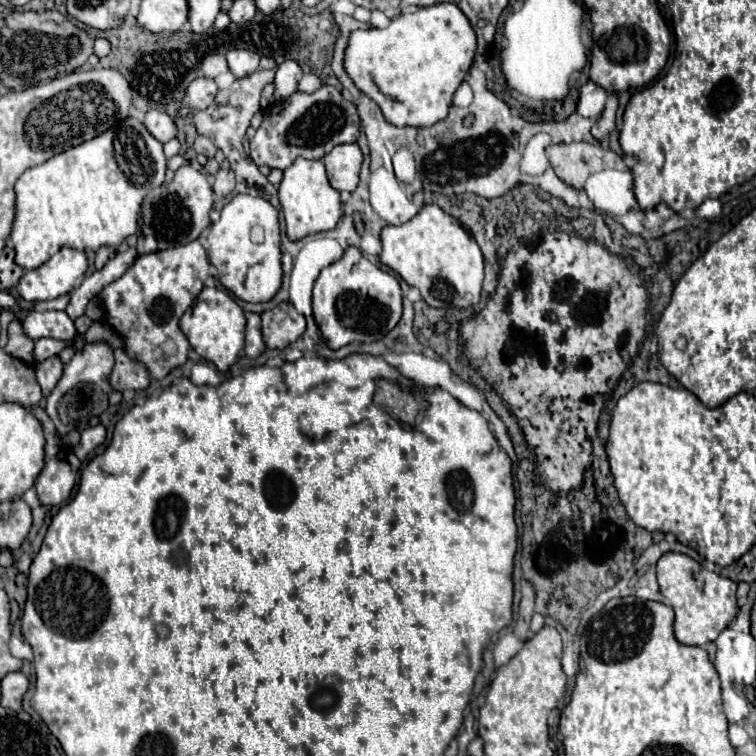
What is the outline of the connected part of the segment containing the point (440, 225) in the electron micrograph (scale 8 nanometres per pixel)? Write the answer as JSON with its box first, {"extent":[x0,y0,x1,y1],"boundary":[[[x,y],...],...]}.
{"extent":[380,205,484,307],"boundary":[[[424,205],[408,223],[404,223],[404,225],[398,225],[398,227],[394,227],[394,225],[386,225],[384,229],[382,229],[382,253],[380,253],[380,261],[384,263],[384,265],[388,265],[390,269],[394,269],[410,287],[416,287],[420,293],[422,293],[422,299],[428,303],[428,305],[432,305],[432,307],[472,307],[472,305],[476,305],[478,301],[480,301],[480,291],[482,291],[482,281],[484,281],[484,261],[482,261],[482,251],[480,251],[480,247],[478,247],[478,243],[474,241],[472,235],[464,229],[464,227],[456,221],[452,215],[448,215],[448,213],[444,213],[438,205]]]}

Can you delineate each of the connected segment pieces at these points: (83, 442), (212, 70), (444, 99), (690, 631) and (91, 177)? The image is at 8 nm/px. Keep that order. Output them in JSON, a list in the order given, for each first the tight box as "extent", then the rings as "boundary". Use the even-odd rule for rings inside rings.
[{"extent":[74,425,106,461],"boundary":[[[96,425],[96,427],[90,427],[86,431],[82,431],[82,437],[80,437],[80,443],[74,447],[74,455],[84,461],[98,445],[102,445],[106,441],[106,429],[104,425]]]},{"extent":[202,53,228,79],"boundary":[[[214,53],[214,55],[208,55],[204,61],[202,61],[202,75],[206,79],[216,79],[220,73],[226,73],[228,71],[228,65],[224,61],[224,55],[220,53]]]},{"extent":[344,3,476,127],"boundary":[[[436,3],[422,7],[418,13],[394,17],[386,29],[353,31],[344,68],[356,87],[380,105],[392,125],[430,127],[448,115],[452,95],[468,73],[474,53],[476,35],[462,9],[456,3]],[[376,81],[380,81],[380,89],[388,97],[378,90]]]},{"extent":[656,551,738,647],"boundary":[[[672,551],[664,553],[658,559],[656,575],[658,575],[660,593],[666,597],[668,605],[676,613],[674,635],[680,643],[704,647],[706,643],[714,641],[730,621],[734,621],[738,613],[734,581],[722,577],[720,573],[704,569],[684,553],[672,553]]]},{"extent":[12,117,166,271],"boundary":[[[128,117],[120,125],[108,129],[108,133],[86,141],[84,145],[72,147],[44,165],[36,165],[22,173],[16,181],[16,221],[12,227],[12,241],[16,249],[16,265],[30,271],[46,263],[58,249],[92,249],[96,251],[102,245],[118,247],[126,237],[134,235],[138,229],[138,215],[142,199],[156,187],[164,183],[166,173],[166,157],[162,151],[162,143],[156,141],[144,125]]]}]

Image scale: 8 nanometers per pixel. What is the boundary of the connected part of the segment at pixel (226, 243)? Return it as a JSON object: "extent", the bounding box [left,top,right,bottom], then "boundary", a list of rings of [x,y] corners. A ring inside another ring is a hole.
{"extent":[208,195,282,303],"boundary":[[[236,195],[220,213],[220,221],[208,233],[208,259],[218,269],[220,283],[236,297],[250,303],[270,301],[282,285],[278,211],[262,197]],[[252,241],[252,245],[250,245]],[[236,249],[242,249],[236,253]],[[234,253],[234,257],[232,257]]]}

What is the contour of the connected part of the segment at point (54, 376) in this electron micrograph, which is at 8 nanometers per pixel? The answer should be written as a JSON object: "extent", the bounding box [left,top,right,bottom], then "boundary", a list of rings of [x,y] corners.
{"extent":[36,357,62,397],"boundary":[[[52,357],[52,359],[46,359],[46,361],[38,363],[36,365],[36,377],[38,377],[38,383],[42,387],[44,397],[50,395],[50,391],[54,389],[58,379],[62,377],[62,361],[60,361],[60,357]]]}

